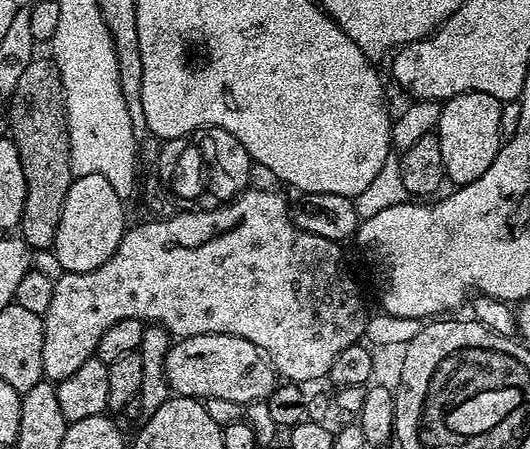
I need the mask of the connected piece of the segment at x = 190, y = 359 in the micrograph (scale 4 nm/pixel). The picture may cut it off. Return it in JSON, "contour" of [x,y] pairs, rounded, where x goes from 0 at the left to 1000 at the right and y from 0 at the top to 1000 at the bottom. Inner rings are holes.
{"contour":[[[383,744],[345,748],[326,762],[311,806],[313,846],[338,882],[362,882],[381,895],[421,886],[460,904],[483,891],[506,891],[526,853],[508,804],[466,753],[436,744]]]}

